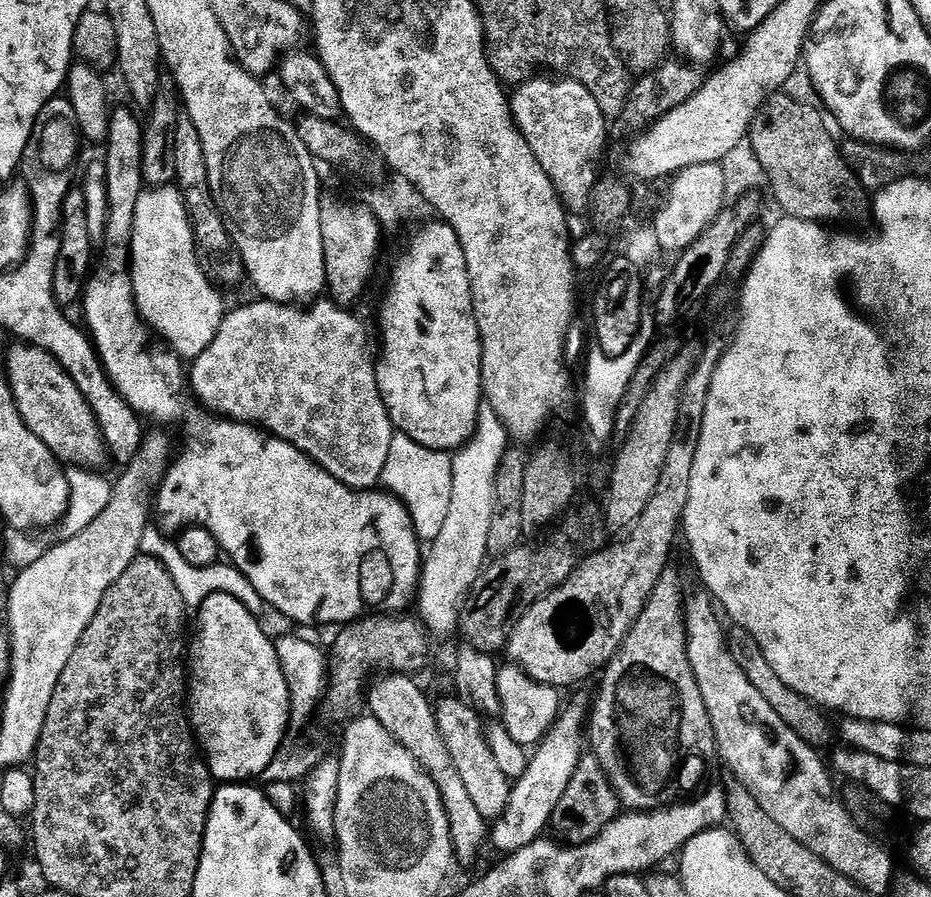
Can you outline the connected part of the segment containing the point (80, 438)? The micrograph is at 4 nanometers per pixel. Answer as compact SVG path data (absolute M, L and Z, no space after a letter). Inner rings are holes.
M14 342L8 348L8 364L6 364L7 371L7 381L12 387L13 398L16 400L17 409L20 411L22 419L25 420L25 424L29 426L30 430L34 432L50 448L50 450L60 458L65 458L65 456L71 456L74 460L100 460L106 454L106 443L104 435L101 432L101 427L99 422L96 420L95 410L92 408L90 402L87 400L87 394L83 392L78 386L78 382L74 377L67 371L63 364L48 352L44 348L38 347L38 345L29 342Z

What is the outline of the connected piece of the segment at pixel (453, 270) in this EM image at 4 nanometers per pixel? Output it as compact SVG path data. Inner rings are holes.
M450 230L447 233L447 236L436 233L430 234L425 241L413 239L412 244L397 260L380 310L380 324L383 327L385 344L384 354L383 356L381 354L378 366L381 373L381 385L393 409L397 412L399 425L402 428L404 426L403 431L430 448L450 452L462 448L473 437L478 426L480 409L484 402L484 346L483 332L480 329L479 316L476 314L475 287L471 270L468 267L467 249L461 243L460 236L455 231Z

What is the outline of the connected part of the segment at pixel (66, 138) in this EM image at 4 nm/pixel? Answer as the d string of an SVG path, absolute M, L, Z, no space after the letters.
M57 96L50 101L41 112L41 117L46 120L47 118L53 119L45 126L43 123L38 136L40 162L46 169L58 173L45 178L42 184L42 194L33 195L33 209L38 215L33 227L33 237L37 240L56 240L54 244L64 244L63 237L60 235L63 225L62 208L67 194L72 189L72 183L70 183L69 176L62 172L70 169L75 162L80 144L82 145L82 135L69 97Z

